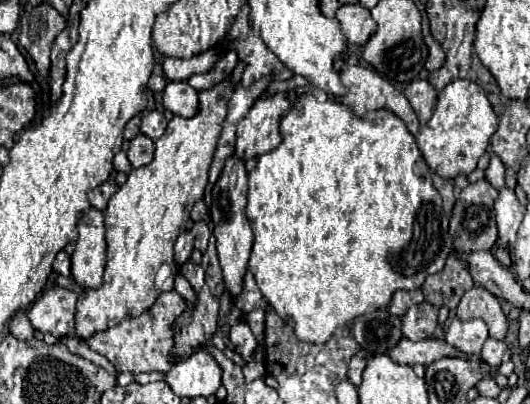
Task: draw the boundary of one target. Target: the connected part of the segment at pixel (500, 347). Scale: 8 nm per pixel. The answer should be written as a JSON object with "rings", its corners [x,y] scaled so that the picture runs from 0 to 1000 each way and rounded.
{"rings":[[[919,839],[908,869],[908,889],[915,899],[923,899],[930,913],[938,913],[949,894],[964,889],[964,869],[949,844],[934,844],[934,839]]]}

